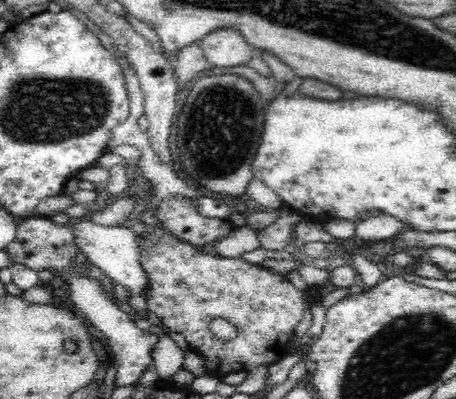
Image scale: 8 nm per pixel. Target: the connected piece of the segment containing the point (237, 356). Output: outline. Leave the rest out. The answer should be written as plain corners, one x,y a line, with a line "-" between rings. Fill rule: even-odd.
150,227
149,230
152,232
149,238
137,235
140,261
147,277
147,311
160,317
160,321
167,329
184,335
188,346
194,348
196,356
202,358
206,375
219,378
230,373
247,373
263,364
267,367
273,365
288,355
288,344
294,335
296,325
302,321
304,307
306,303
314,301
320,285
308,287
300,292
285,276
271,272
261,264
246,262
240,256
225,258
200,253
192,244
182,243
162,227
-
216,317
225,319
236,328
237,334
234,339
229,339
225,343
212,334
208,325

